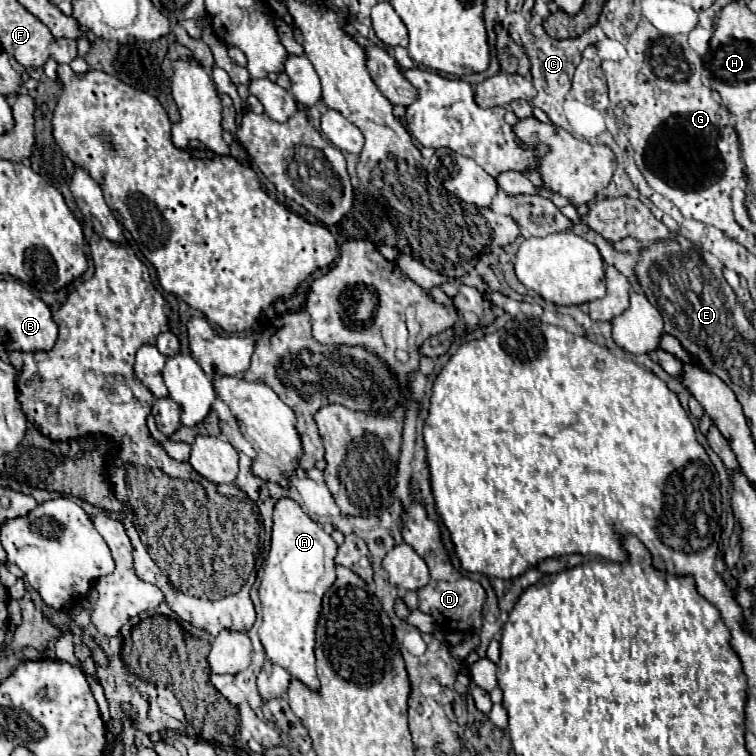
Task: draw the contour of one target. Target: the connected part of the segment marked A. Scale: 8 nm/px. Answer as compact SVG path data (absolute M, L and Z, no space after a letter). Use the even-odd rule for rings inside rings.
M288 496L274 506L272 544L264 564L260 602L262 626L258 630L262 646L270 662L286 668L292 678L298 678L308 688L318 690L320 682L314 668L314 630L322 608L324 592L334 584L336 542Z

